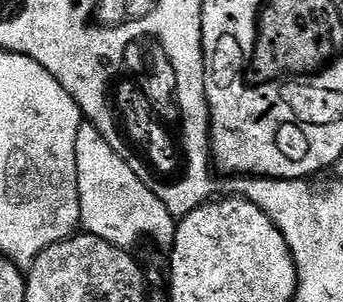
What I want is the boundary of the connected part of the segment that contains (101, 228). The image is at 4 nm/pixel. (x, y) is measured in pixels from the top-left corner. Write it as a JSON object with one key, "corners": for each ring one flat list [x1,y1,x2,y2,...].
{"corners":[[85,122,77,136,77,172,79,220,82,231,95,235,98,239,109,241,115,247,132,249,143,238,153,240,157,245,169,248,175,243,177,220,172,216,164,202,149,188,133,168,113,151,109,142,101,136,95,125]]}

